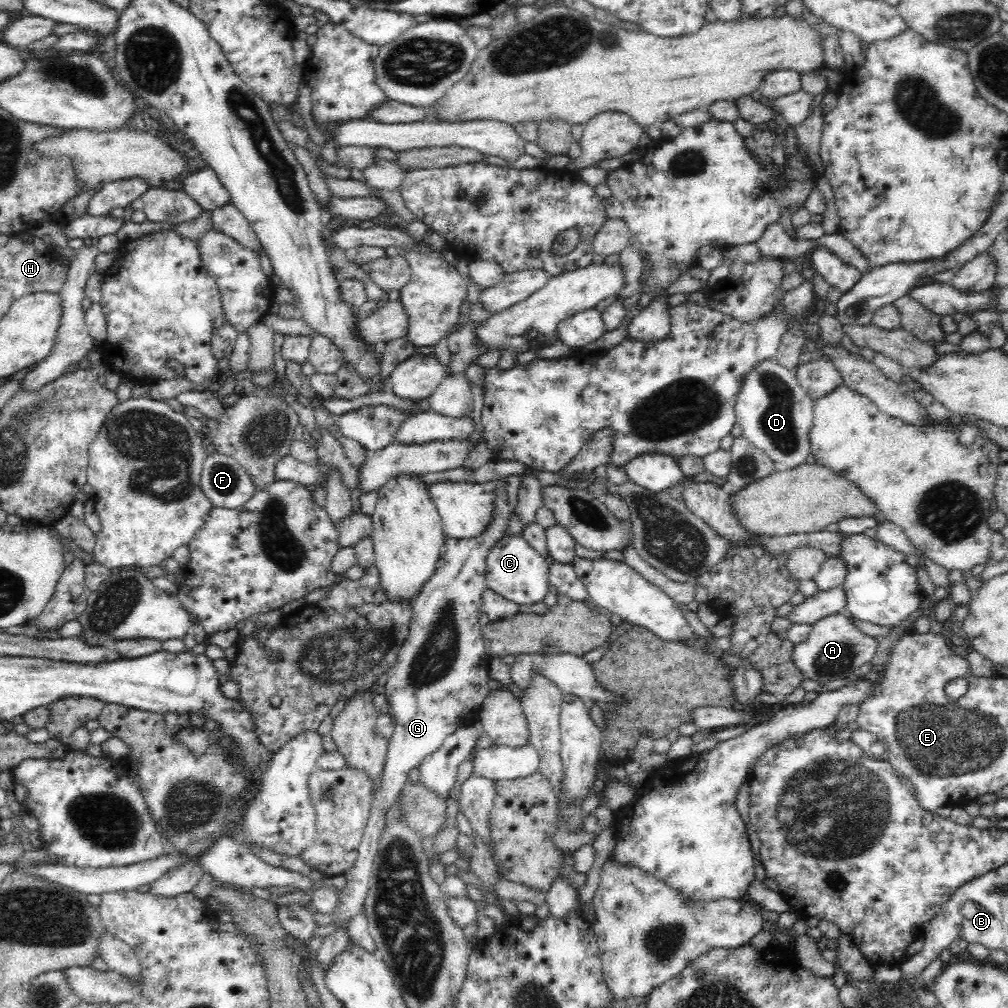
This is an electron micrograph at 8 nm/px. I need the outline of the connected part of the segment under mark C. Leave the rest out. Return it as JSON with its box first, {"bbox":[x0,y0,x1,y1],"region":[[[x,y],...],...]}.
{"bbox":[485,534,550,607],"region":[[[508,534],[493,544],[486,554],[485,584],[487,589],[520,606],[541,607],[546,593],[550,590],[549,563],[535,551],[521,534]]]}

